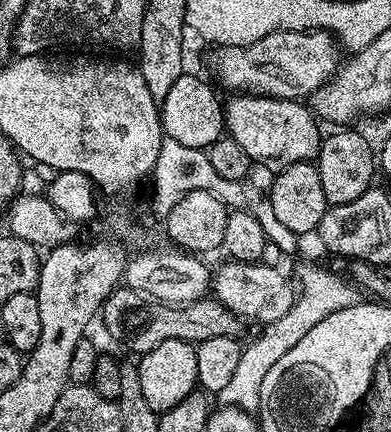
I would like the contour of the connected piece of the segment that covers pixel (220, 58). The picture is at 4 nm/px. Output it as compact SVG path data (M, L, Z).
M310 30L308 32L276 32L275 34L267 34L263 38L259 38L259 42L254 44L249 44L244 48L243 46L231 46L230 48L218 47L217 52L213 56L213 72L217 75L216 83L222 84L225 88L233 88L234 93L237 94L260 94L263 96L274 96L277 100L299 100L304 101L306 98L312 97L313 92L319 88L319 86L325 84L330 78L333 77L334 72L337 71L339 65L343 60L343 52L339 47L336 39L330 36L327 32L322 32L320 30Z

